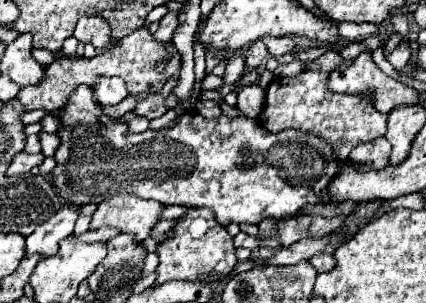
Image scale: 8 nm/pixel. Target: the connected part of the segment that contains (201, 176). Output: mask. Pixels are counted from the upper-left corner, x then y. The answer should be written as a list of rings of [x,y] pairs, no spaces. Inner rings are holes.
[[[86,85],[76,87],[60,109],[60,129],[56,135],[60,137],[60,147],[54,153],[56,167],[52,171],[52,183],[68,205],[98,205],[108,195],[130,193],[142,199],[160,201],[162,205],[208,207],[224,227],[230,223],[260,223],[266,217],[284,219],[296,215],[308,203],[328,203],[326,187],[340,169],[340,161],[334,159],[332,149],[322,143],[322,139],[296,129],[270,133],[256,119],[246,117],[230,119],[220,115],[216,119],[206,119],[200,113],[184,113],[176,119],[174,127],[132,133],[122,117],[116,119],[102,111],[102,105],[94,97],[94,89]],[[246,145],[248,159],[244,161],[242,149]]]

